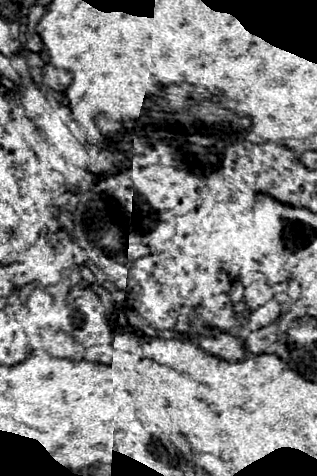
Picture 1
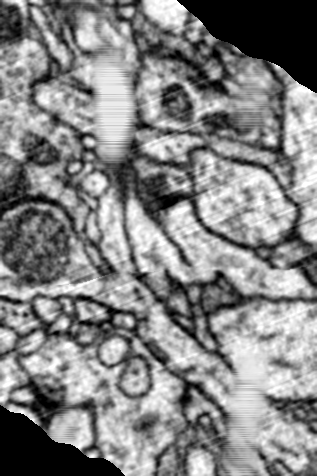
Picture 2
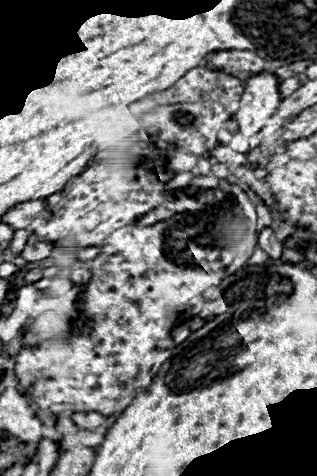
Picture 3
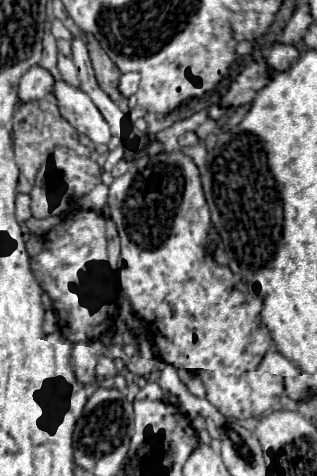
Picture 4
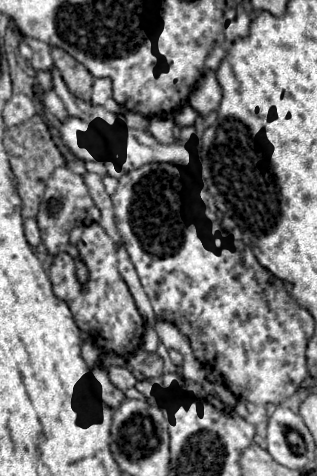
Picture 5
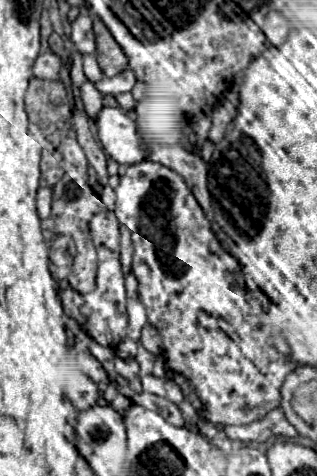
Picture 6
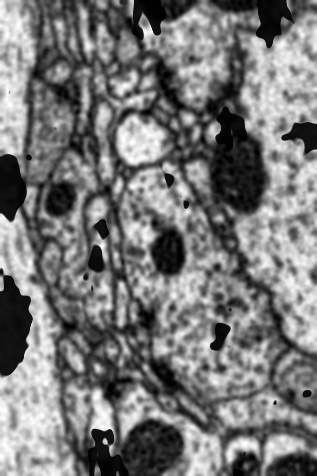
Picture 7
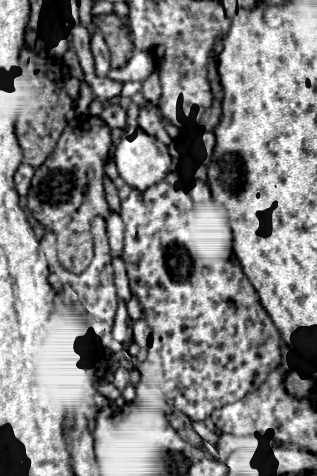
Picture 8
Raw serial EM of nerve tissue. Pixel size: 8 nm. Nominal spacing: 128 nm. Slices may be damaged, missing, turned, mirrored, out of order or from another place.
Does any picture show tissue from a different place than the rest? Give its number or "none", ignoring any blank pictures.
2

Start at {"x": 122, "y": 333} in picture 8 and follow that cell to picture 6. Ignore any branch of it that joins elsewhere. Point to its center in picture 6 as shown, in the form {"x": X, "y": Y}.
{"x": 137, "y": 317}

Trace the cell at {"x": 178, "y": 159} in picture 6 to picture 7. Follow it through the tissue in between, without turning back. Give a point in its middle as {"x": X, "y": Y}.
{"x": 197, "y": 171}

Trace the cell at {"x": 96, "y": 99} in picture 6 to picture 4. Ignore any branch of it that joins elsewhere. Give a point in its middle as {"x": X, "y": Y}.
{"x": 68, "y": 71}

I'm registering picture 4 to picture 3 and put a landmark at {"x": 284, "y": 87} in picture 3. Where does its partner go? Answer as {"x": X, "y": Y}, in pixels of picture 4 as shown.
{"x": 63, "y": 65}

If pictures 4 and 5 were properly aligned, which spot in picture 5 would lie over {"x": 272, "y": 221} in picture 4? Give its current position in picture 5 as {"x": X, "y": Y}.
{"x": 277, "y": 195}

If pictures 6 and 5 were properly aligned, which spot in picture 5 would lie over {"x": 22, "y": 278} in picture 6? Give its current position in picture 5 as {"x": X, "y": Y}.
{"x": 27, "y": 306}

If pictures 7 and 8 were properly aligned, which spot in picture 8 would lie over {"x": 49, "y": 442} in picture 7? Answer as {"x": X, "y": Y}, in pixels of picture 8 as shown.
{"x": 52, "y": 439}

